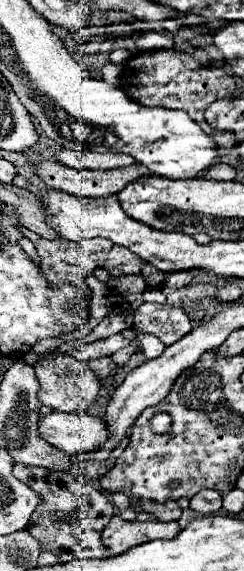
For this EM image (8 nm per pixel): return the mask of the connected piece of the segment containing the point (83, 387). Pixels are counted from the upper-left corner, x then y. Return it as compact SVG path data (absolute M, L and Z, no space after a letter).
M62 352L42 356L34 368L36 368L38 382L40 382L38 398L42 404L50 406L52 410L80 412L94 402L98 390L102 388L100 378L96 376L96 372L92 372L92 368L88 368L86 362L80 362L80 360L76 360L68 354L62 354Z

